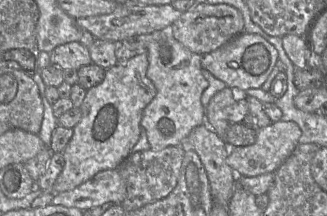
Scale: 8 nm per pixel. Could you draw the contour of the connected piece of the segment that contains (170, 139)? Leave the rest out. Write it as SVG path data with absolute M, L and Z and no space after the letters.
M171 27L154 31L152 34L153 40L146 48L147 77L155 86L156 95L145 107L140 125L146 131L150 149L161 150L168 146L179 146L195 127L205 122L201 96L208 87L208 81L202 75L202 56L178 42Z

